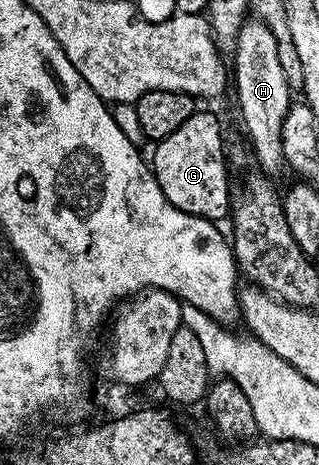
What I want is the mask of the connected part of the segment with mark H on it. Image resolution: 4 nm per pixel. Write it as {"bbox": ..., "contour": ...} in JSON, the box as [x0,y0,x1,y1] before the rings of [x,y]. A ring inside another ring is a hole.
{"bbox":[234,17,290,176],"contour":[[[249,17],[238,32],[234,51],[234,86],[236,82],[236,102],[240,105],[240,118],[244,121],[244,130],[252,141],[252,150],[256,153],[256,162],[265,175],[273,176],[285,169],[282,152],[282,120],[290,105],[290,91],[286,72],[278,60],[278,42],[265,22]]]}

